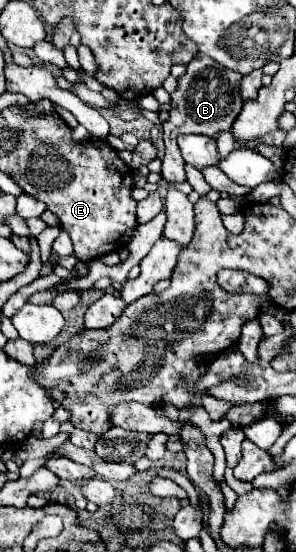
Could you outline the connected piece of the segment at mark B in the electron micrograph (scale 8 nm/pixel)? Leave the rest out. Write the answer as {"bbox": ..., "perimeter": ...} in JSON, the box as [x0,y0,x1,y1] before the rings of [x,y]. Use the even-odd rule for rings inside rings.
{"bbox":[162,54,242,184],"perimeter":[[[196,54],[188,64],[184,76],[178,78],[178,90],[172,94],[172,110],[168,122],[162,124],[162,138],[164,138],[164,158],[162,158],[162,176],[166,182],[180,184],[186,182],[185,162],[177,145],[176,136],[180,134],[214,134],[222,130],[230,130],[236,116],[242,110],[242,98],[238,94],[238,80],[242,76],[234,74],[220,66],[206,54]]]}

